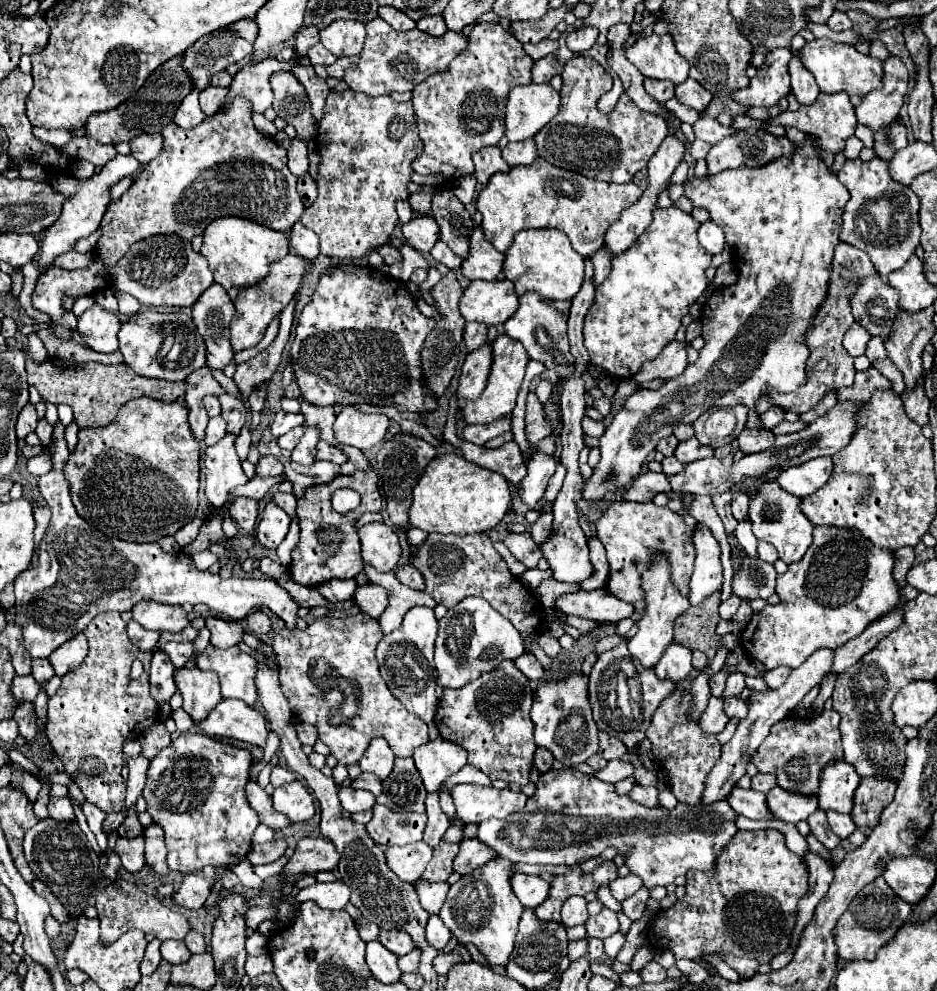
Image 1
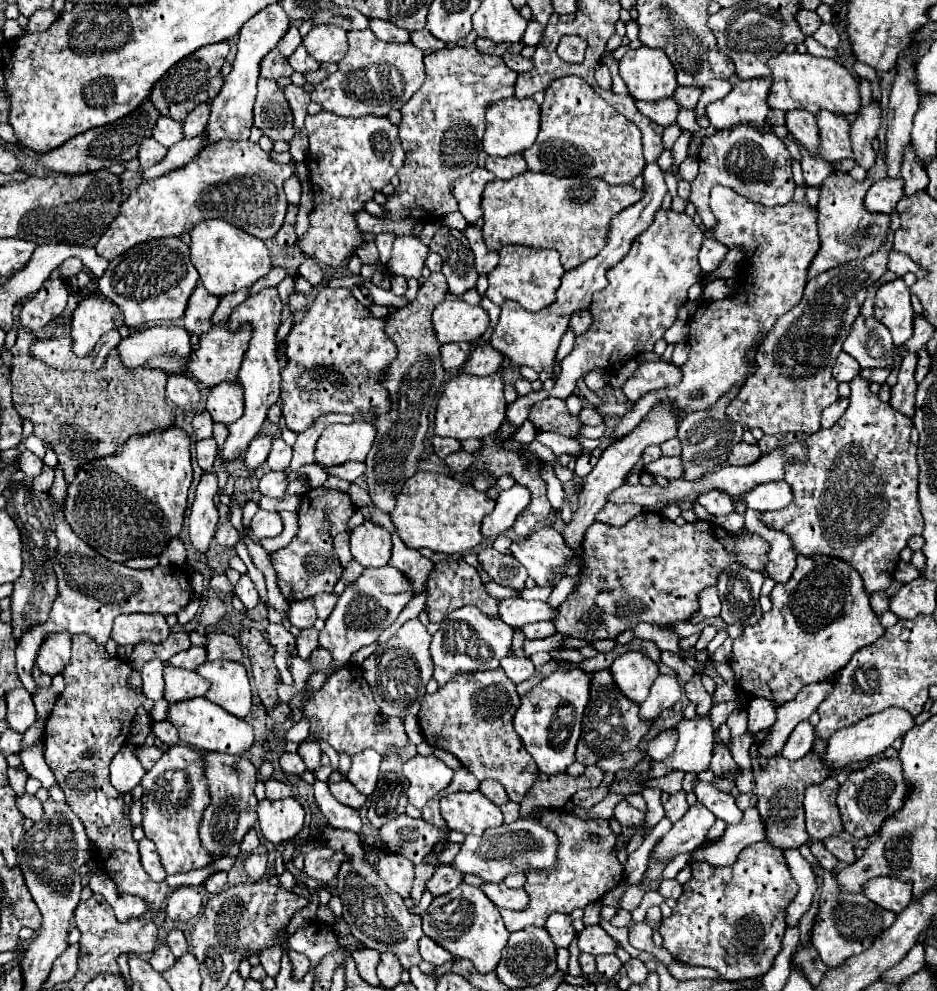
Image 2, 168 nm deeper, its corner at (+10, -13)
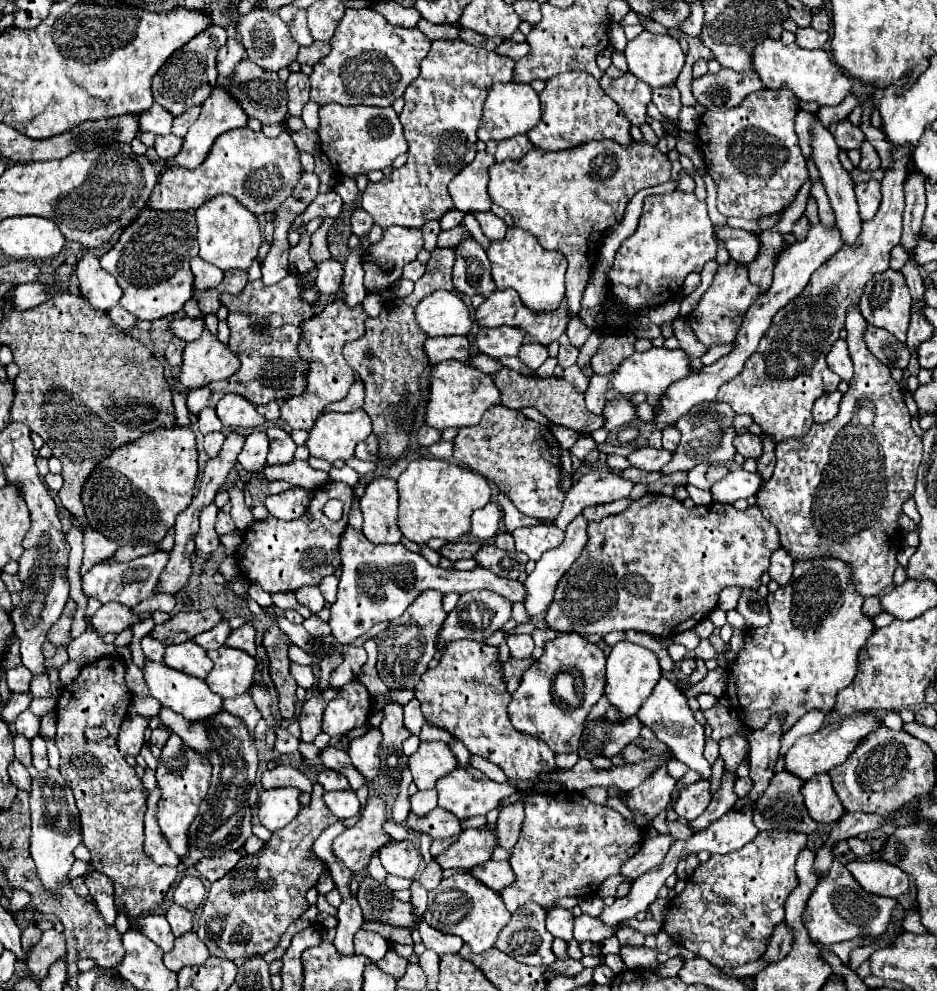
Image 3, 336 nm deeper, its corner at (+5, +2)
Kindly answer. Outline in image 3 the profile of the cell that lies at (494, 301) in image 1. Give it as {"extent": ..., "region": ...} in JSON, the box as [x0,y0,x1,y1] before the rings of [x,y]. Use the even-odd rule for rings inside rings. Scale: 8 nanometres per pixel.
{"extent":[416,291,472,337],"region":[[[434,291],[418,303],[416,321],[428,337],[468,335],[472,315],[462,297],[454,291]]]}

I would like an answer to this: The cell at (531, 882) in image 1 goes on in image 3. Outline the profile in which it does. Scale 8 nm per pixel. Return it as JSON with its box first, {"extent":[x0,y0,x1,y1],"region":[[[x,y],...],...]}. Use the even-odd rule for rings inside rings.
{"extent":[470,861,514,891],"region":[[[486,861],[482,865],[476,865],[470,869],[470,875],[474,875],[478,881],[482,881],[486,887],[494,891],[502,891],[514,881],[514,873],[508,865],[508,861]]]}

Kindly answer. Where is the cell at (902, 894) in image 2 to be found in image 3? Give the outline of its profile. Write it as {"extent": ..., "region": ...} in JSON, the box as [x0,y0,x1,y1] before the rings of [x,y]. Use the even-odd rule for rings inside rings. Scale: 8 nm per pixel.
{"extent":[846,861,908,897],"region":[[[850,861],[846,869],[868,893],[882,897],[900,897],[908,891],[908,875],[886,861]]]}

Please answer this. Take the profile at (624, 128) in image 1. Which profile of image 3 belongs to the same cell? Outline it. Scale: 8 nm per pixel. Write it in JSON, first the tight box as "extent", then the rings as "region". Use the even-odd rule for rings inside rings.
{"extent":[528,71,632,151],"region":[[[582,71],[562,73],[546,81],[544,91],[540,97],[540,109],[542,119],[540,123],[530,129],[528,139],[534,143],[534,147],[544,151],[562,151],[576,147],[584,141],[602,141],[602,139],[614,139],[622,145],[628,145],[632,141],[630,137],[630,121],[620,113],[618,105],[600,89],[598,81]]]}

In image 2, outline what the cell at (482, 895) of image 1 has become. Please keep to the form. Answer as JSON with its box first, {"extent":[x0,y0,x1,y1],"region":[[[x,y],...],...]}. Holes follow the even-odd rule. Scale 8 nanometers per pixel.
{"extent":[423,884,509,974],"region":[[[459,884],[453,892],[433,898],[431,906],[423,914],[423,932],[433,938],[439,946],[449,950],[455,958],[467,958],[481,974],[489,974],[497,968],[501,960],[501,950],[509,940],[509,930],[505,928],[499,908],[477,886]]]}

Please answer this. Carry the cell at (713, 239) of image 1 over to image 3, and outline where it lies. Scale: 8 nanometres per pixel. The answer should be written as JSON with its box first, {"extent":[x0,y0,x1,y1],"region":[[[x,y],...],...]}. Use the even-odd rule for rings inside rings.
{"extent":[716,227,760,263],"region":[[[720,227],[716,229],[716,237],[726,243],[726,249],[734,261],[752,263],[760,253],[760,239],[756,233],[734,227]]]}

